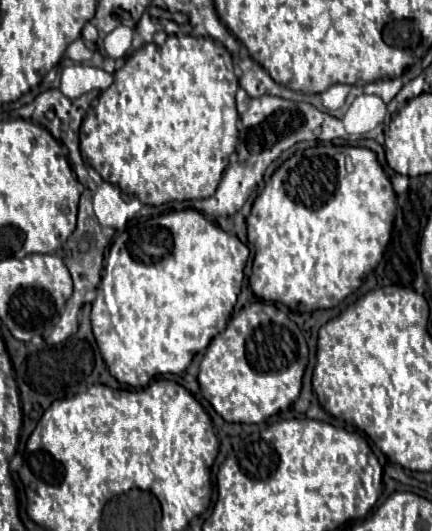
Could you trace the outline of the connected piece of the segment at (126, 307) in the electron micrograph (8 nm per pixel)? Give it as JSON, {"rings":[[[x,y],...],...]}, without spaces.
{"rings":[[[181,210],[181,212],[167,212],[155,218],[147,218],[147,220],[137,220],[131,222],[127,226],[125,232],[121,232],[113,244],[113,248],[109,248],[109,258],[105,264],[105,274],[103,274],[103,282],[101,288],[97,290],[97,300],[93,302],[93,312],[91,312],[91,326],[93,326],[93,336],[97,340],[97,346],[101,350],[101,356],[111,372],[111,376],[121,382],[121,384],[129,384],[129,386],[147,386],[149,380],[153,380],[159,374],[181,374],[201,350],[205,350],[209,346],[209,342],[221,334],[221,330],[226,328],[227,320],[233,312],[233,306],[237,302],[237,296],[241,292],[243,284],[244,268],[247,258],[249,258],[249,248],[235,236],[235,234],[227,234],[221,228],[209,222],[201,212],[197,210]]]}

